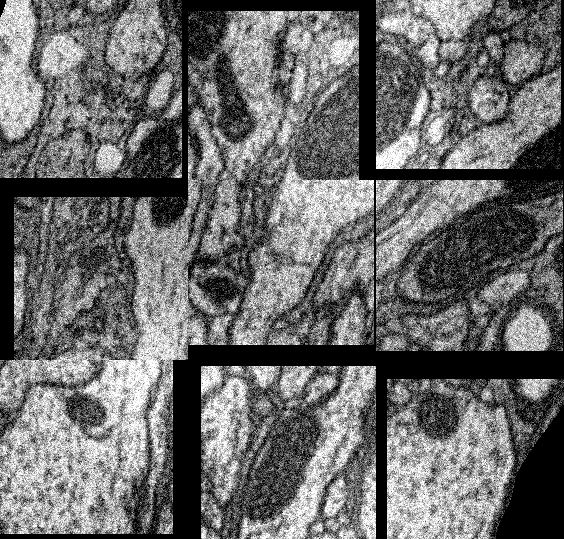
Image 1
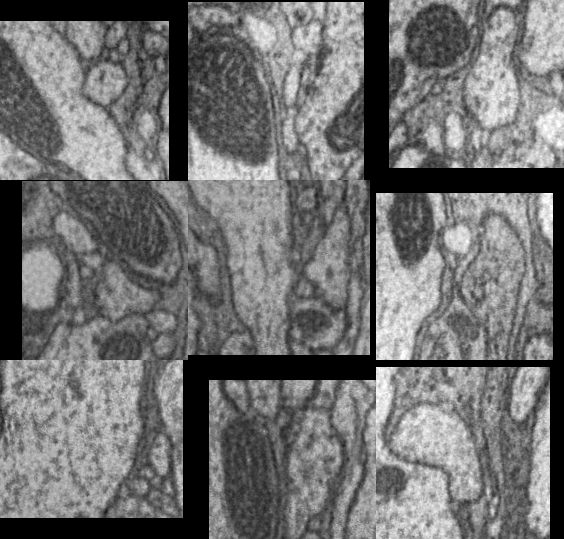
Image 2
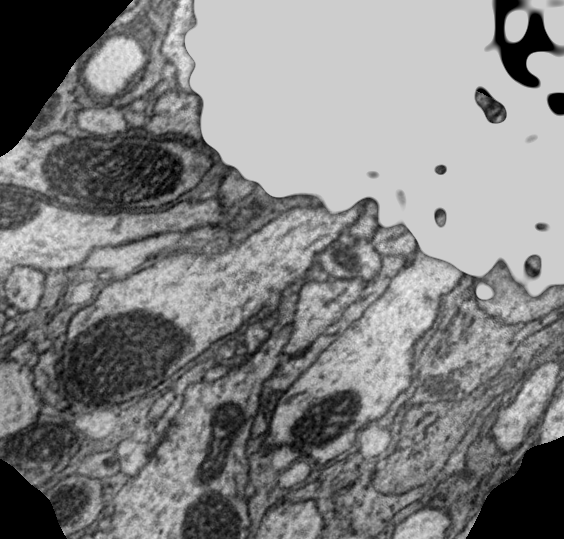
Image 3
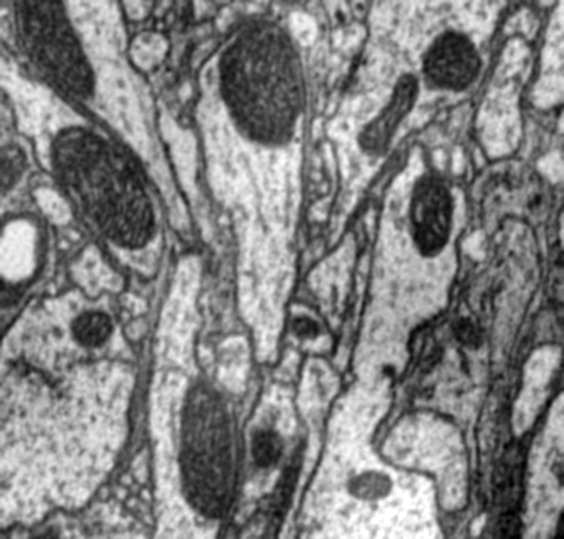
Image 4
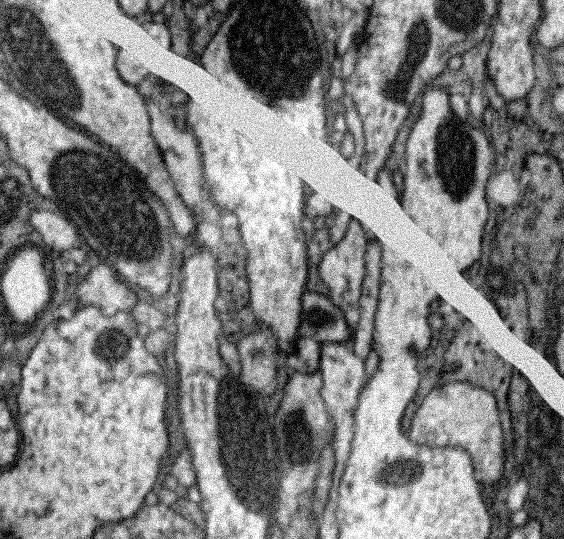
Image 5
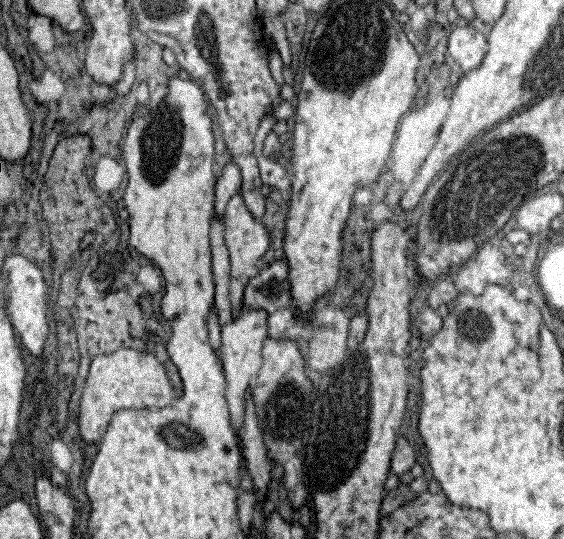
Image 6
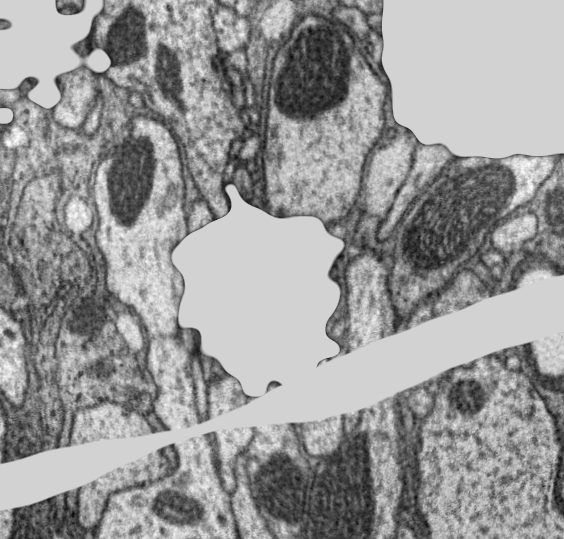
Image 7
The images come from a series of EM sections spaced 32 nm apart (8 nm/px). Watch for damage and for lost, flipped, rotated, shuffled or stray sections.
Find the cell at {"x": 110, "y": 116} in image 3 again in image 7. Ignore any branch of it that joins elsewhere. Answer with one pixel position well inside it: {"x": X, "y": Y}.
{"x": 509, "y": 237}

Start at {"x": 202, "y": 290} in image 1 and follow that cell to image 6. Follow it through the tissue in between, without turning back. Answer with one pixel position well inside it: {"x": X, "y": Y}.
{"x": 271, "y": 290}

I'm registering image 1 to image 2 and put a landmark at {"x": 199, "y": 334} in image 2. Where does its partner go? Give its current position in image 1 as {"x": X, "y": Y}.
{"x": 326, "y": 336}

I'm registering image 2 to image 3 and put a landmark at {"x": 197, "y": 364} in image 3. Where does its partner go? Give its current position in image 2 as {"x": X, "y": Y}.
{"x": 283, "y": 144}

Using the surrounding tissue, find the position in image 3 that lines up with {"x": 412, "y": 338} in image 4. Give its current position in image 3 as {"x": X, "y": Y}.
{"x": 413, "y": 338}

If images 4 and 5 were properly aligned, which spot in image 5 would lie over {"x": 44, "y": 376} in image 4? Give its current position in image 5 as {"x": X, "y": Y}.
{"x": 72, "y": 398}

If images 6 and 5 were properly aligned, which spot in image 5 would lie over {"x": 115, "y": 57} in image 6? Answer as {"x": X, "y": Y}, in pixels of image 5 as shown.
{"x": 505, "y": 68}

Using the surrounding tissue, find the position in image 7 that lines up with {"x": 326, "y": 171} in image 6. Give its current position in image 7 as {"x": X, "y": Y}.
{"x": 298, "y": 210}

